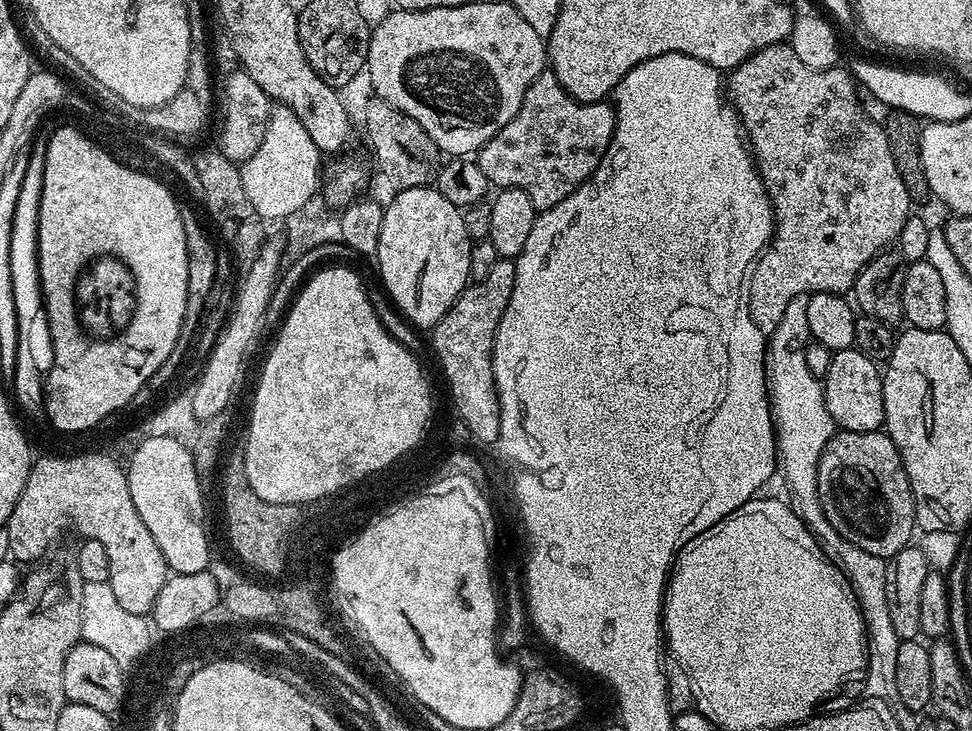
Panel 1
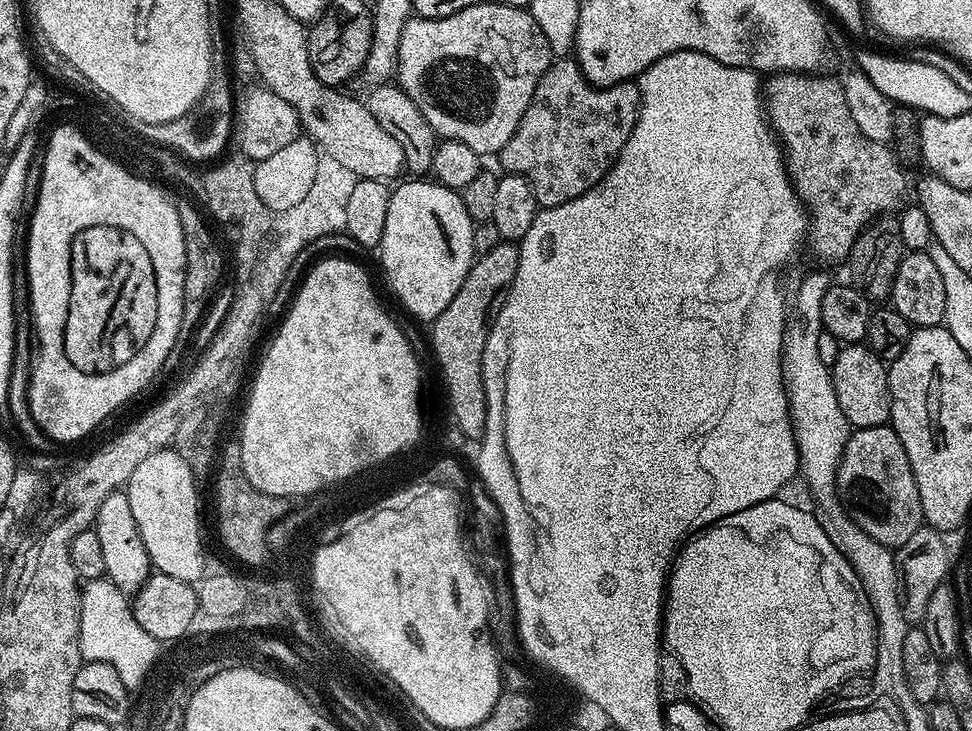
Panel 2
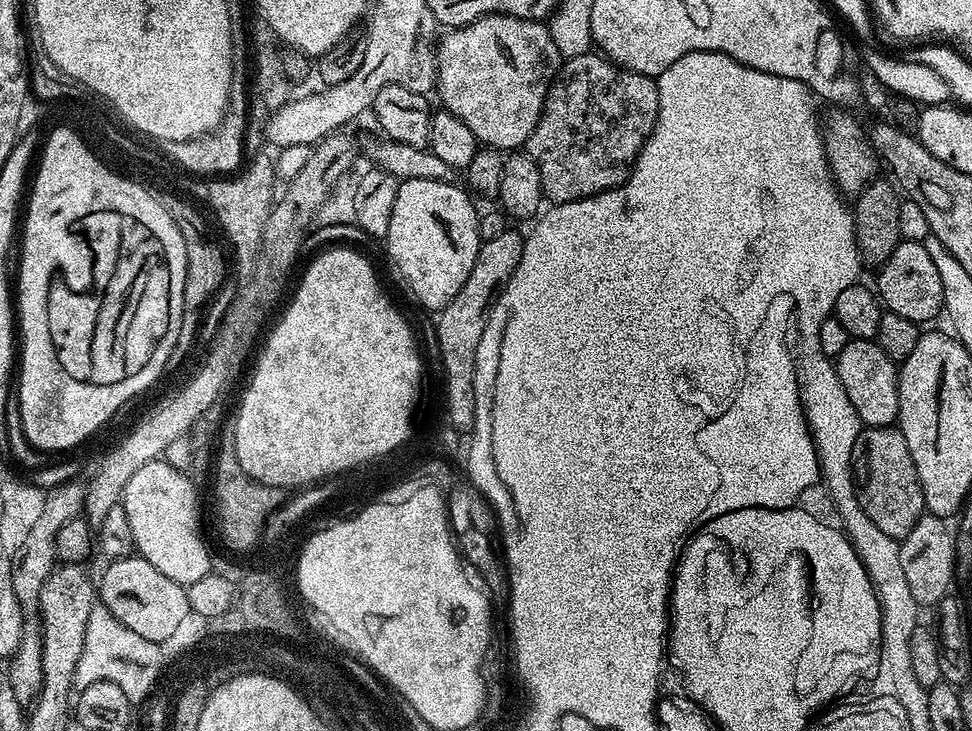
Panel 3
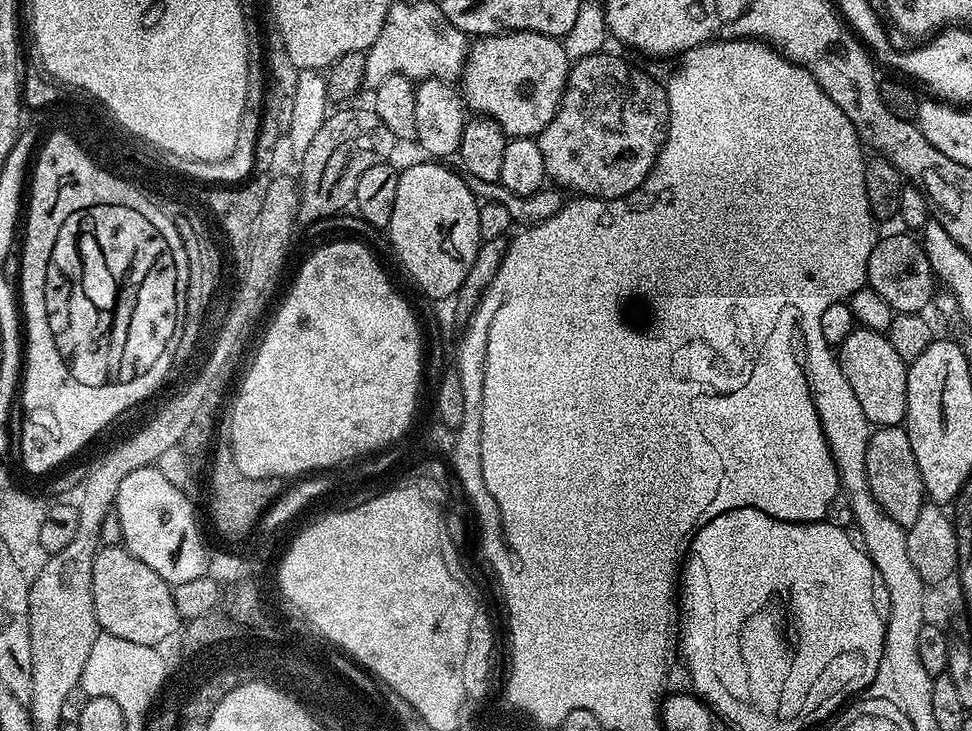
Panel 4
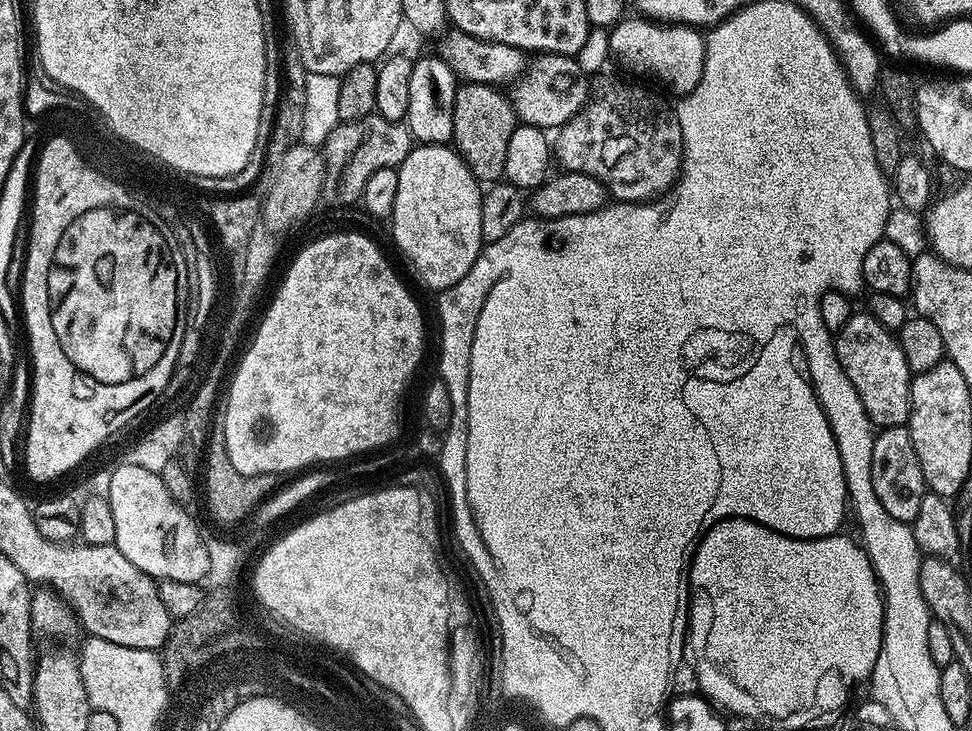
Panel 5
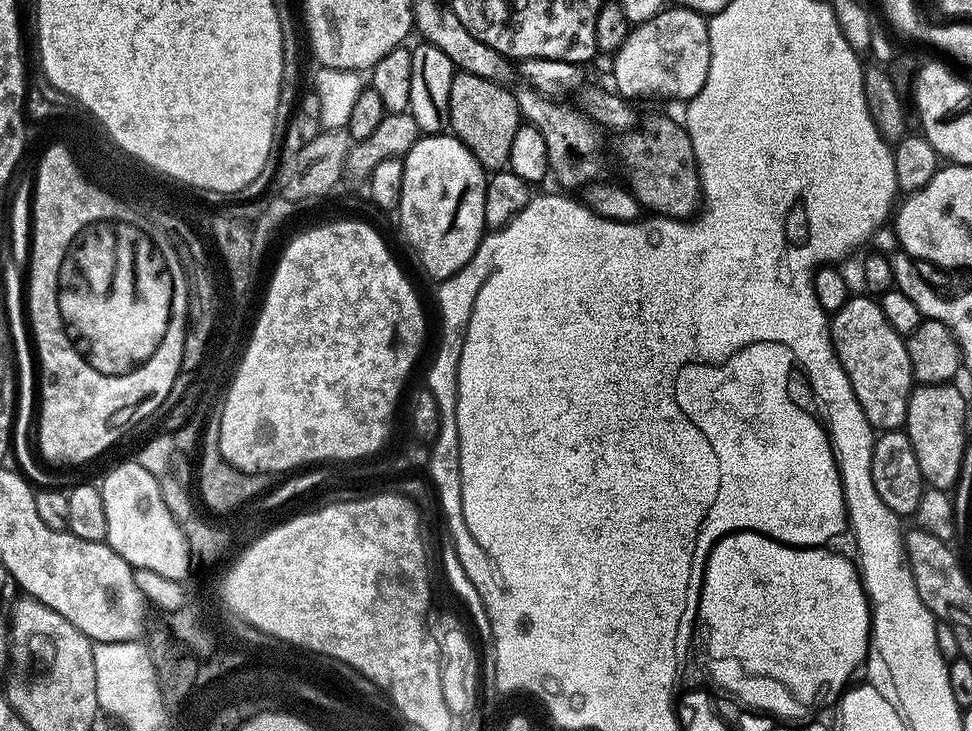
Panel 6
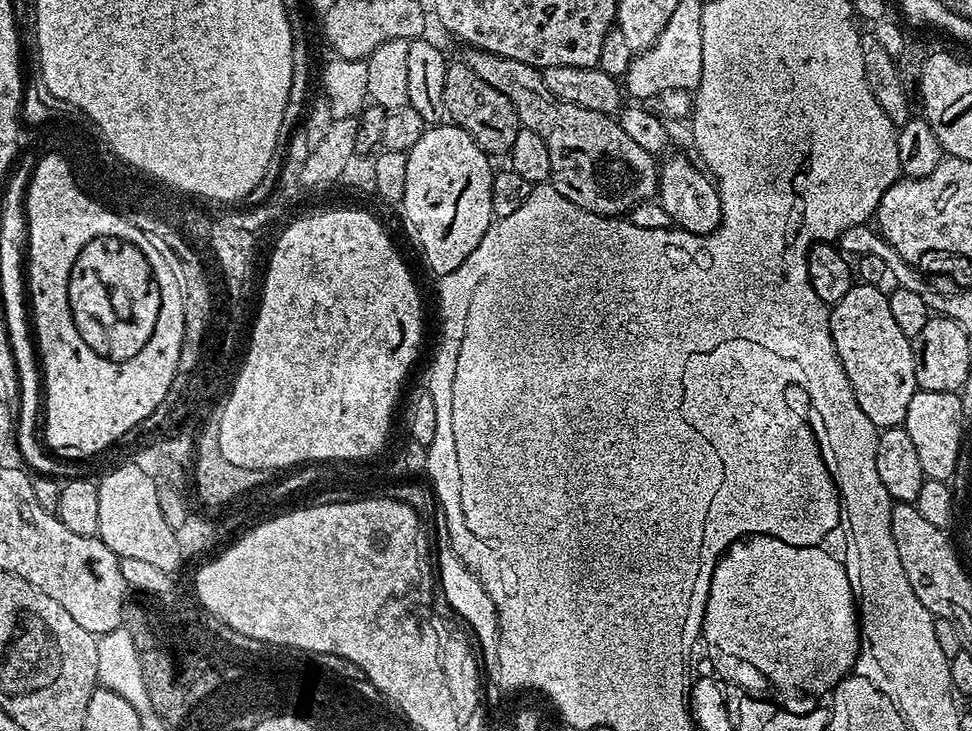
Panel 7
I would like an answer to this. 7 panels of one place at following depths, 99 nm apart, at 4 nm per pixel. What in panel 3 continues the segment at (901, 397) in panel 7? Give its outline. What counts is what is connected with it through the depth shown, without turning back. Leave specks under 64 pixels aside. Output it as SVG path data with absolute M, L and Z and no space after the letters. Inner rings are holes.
M849 339L846 350L834 358L838 378L846 389L854 410L858 410L861 425L870 428L886 428L898 420L898 364L882 350L875 340Z

